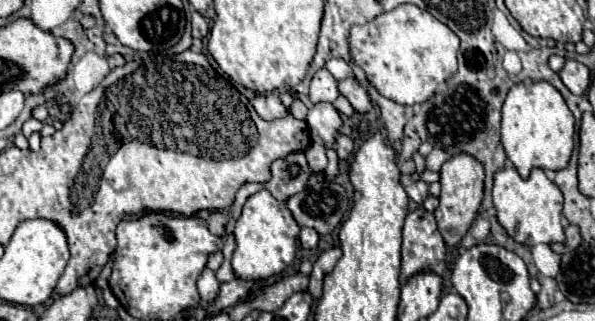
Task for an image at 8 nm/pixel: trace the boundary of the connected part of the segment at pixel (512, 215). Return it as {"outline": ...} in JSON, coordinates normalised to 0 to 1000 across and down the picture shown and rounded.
{"outline":[[[864,520],[837,533],[830,545],[830,651],[837,695],[874,763],[897,769],[904,757],[948,757],[945,601],[911,526],[897,526],[887,558],[877,558]]]}

